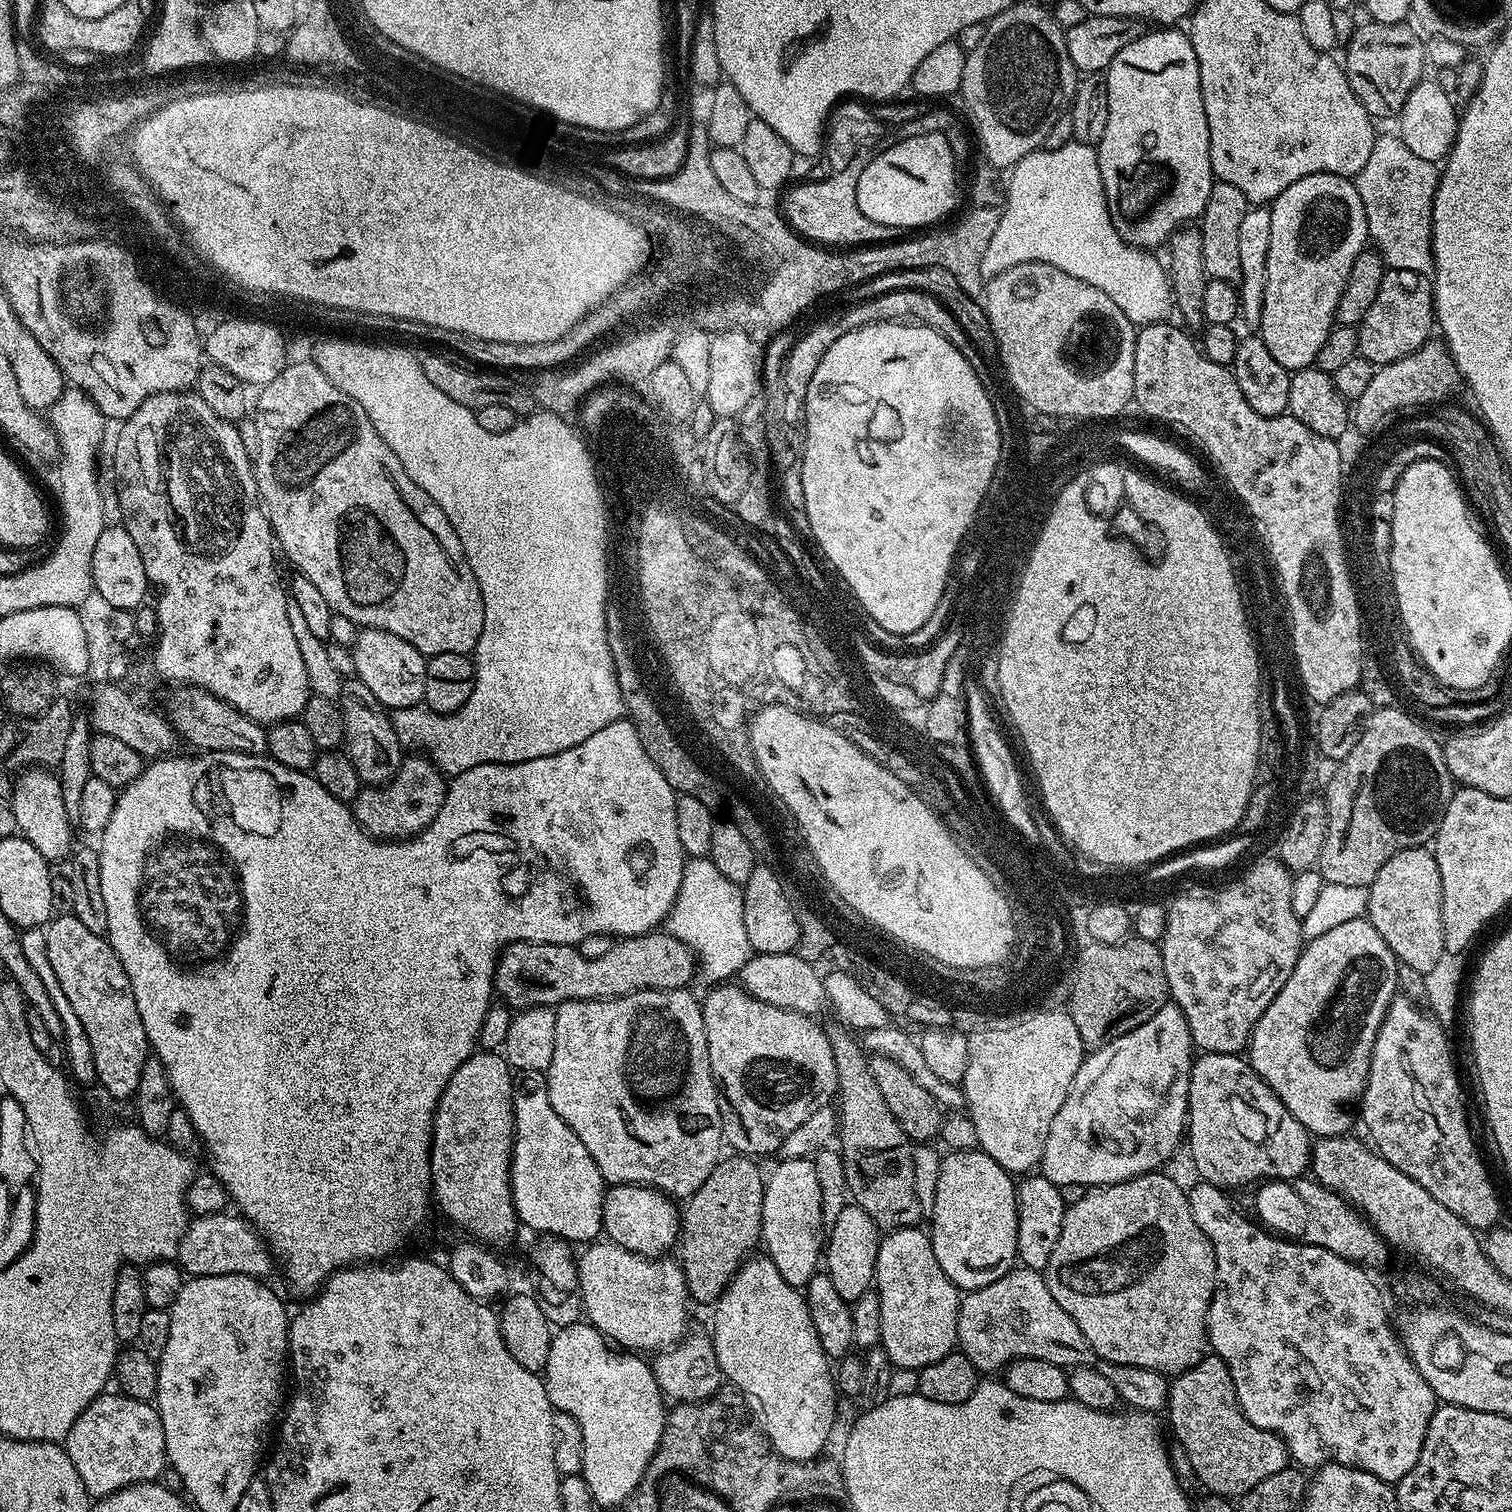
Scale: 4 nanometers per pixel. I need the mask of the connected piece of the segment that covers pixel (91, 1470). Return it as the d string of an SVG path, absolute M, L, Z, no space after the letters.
M101 1394L90 1404L83 1414L70 1426L68 1435L62 1441L62 1447L68 1453L70 1462L74 1462L74 1470L78 1470L78 1478L86 1486L89 1497L103 1498L114 1494L132 1484L147 1484L161 1479L163 1470L168 1464L166 1454L166 1434L162 1430L160 1414L149 1401L140 1401L125 1394L108 1396Z

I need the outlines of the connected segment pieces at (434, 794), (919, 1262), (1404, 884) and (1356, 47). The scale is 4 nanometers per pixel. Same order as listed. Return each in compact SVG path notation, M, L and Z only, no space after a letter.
M412 754L402 761L398 774L389 784L361 787L350 807L352 815L369 836L375 836L379 841L411 838L434 822L445 791L445 777L436 765L423 755Z
M919 1227L889 1231L881 1239L876 1259L875 1291L880 1297L882 1334L880 1344L896 1368L922 1369L938 1362L957 1347L956 1319L961 1293L946 1278L938 1258L934 1258L932 1238Z
M1421 846L1396 852L1394 858L1390 858L1390 862L1378 870L1378 878L1374 878L1367 890L1366 918L1374 930L1382 934L1397 961L1414 966L1414 969L1423 973L1434 970L1445 954L1442 874L1438 874L1435 851Z
M1367 23L1361 28L1359 25L1347 41L1348 53L1342 56L1342 67L1358 102L1366 106L1369 116L1379 118L1399 113L1408 91L1420 83L1426 69L1426 44L1408 29L1407 23Z

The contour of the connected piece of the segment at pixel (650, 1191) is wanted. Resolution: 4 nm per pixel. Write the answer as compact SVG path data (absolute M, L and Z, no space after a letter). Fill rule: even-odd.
M618 1184L609 1187L604 1194L603 1235L611 1243L622 1246L631 1252L639 1252L641 1256L659 1257L661 1254L667 1253L664 1251L671 1244L673 1247L677 1243L680 1234L681 1213L675 1206L677 1207L669 1197L657 1192L655 1188L645 1188L642 1184Z

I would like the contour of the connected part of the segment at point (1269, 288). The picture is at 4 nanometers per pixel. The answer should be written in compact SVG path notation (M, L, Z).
M1329 172L1310 174L1306 178L1294 182L1289 188L1282 190L1282 194L1278 194L1275 200L1271 201L1270 209L1270 248L1266 255L1265 298L1262 302L1258 335L1264 341L1266 350L1270 350L1270 354L1274 354L1274 358L1278 358L1278 362L1283 368L1289 370L1311 368L1315 365L1318 350L1322 350L1322 342L1326 342L1326 338L1332 333L1336 320L1336 308L1340 305L1340 295L1344 292L1350 270L1354 266L1358 254L1365 251L1366 245L1369 243L1366 210L1363 209L1362 200L1359 198L1355 183L1349 177L1335 176Z

